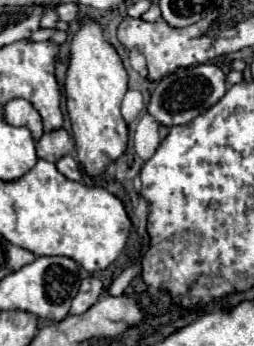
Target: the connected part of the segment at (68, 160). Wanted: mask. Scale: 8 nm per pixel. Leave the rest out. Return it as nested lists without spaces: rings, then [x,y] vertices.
[[[64,155],[64,159],[58,159],[56,167],[58,167],[58,171],[66,179],[72,179],[72,181],[80,181],[82,179],[82,173],[78,169],[78,163],[76,163],[76,159],[72,155]]]

